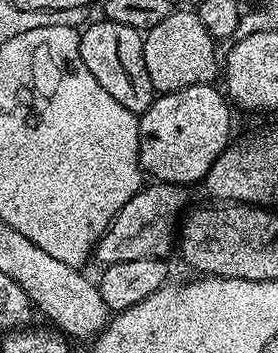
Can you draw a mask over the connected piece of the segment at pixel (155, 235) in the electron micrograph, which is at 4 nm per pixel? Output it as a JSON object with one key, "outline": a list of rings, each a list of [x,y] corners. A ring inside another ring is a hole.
{"outline":[[[150,182],[145,186],[139,188],[138,193],[132,198],[128,198],[128,202],[124,202],[124,206],[116,214],[116,218],[112,218],[112,222],[108,226],[108,230],[98,239],[98,247],[94,249],[92,256],[96,261],[99,260],[99,265],[105,266],[107,264],[115,264],[116,262],[136,262],[136,258],[152,258],[153,260],[160,260],[169,257],[169,252],[176,248],[176,233],[180,228],[180,217],[187,211],[188,203],[186,204],[187,189],[181,184],[163,184],[161,182]]]}

